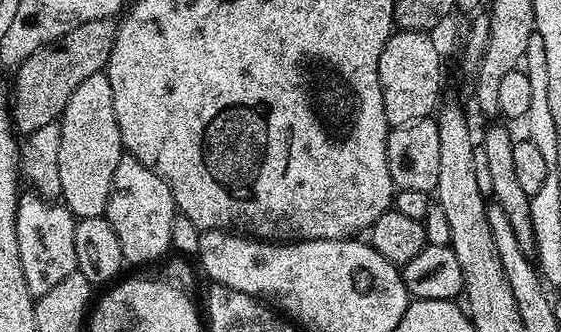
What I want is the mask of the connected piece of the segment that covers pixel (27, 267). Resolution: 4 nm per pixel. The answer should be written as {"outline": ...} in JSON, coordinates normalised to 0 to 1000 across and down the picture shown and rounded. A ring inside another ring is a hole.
{"outline":[[[61,578],[36,581],[30,614],[30,747],[37,810],[45,816],[45,855],[52,855],[52,880],[61,898],[80,892],[80,880],[109,855],[116,831],[135,822],[137,759],[130,750],[130,699],[134,696],[135,654],[105,602],[86,602],[70,593]]]}

